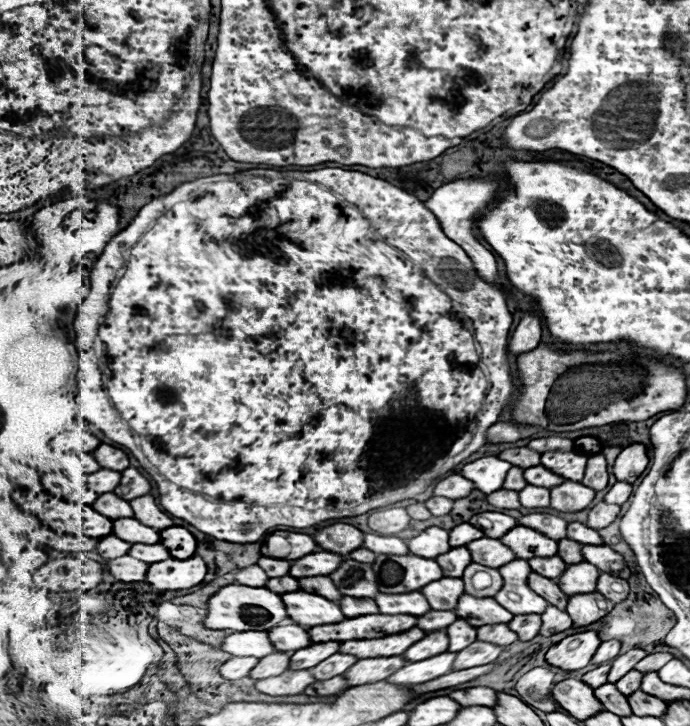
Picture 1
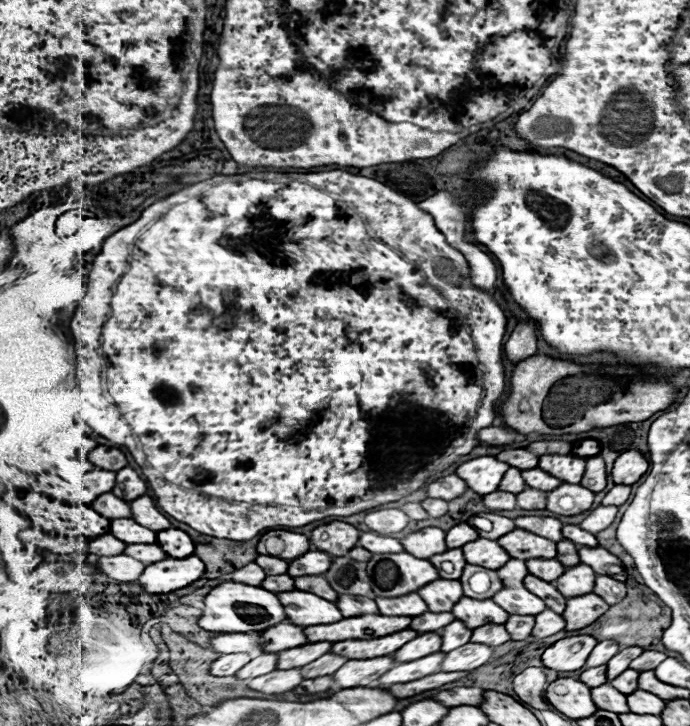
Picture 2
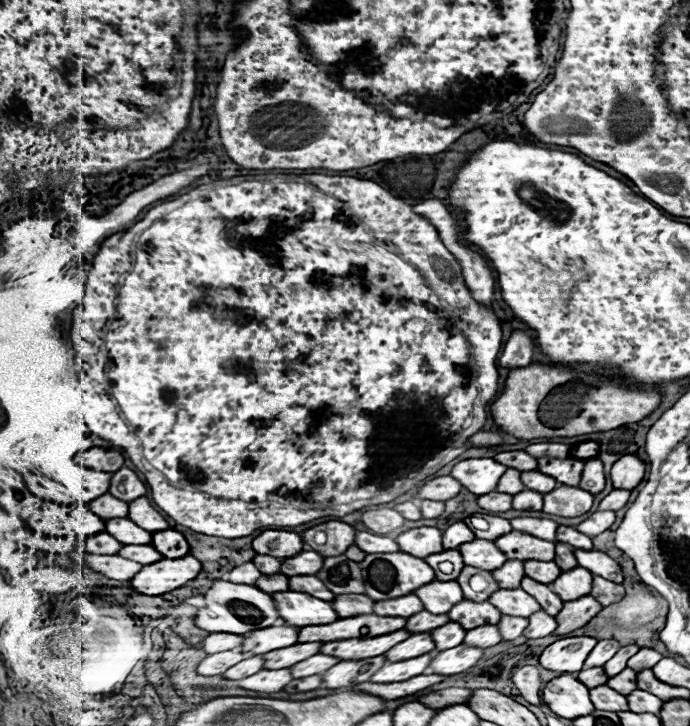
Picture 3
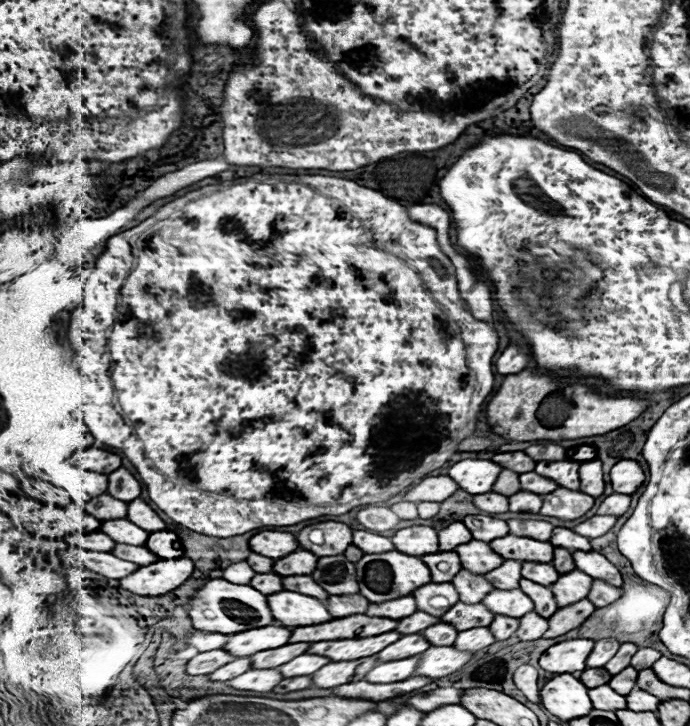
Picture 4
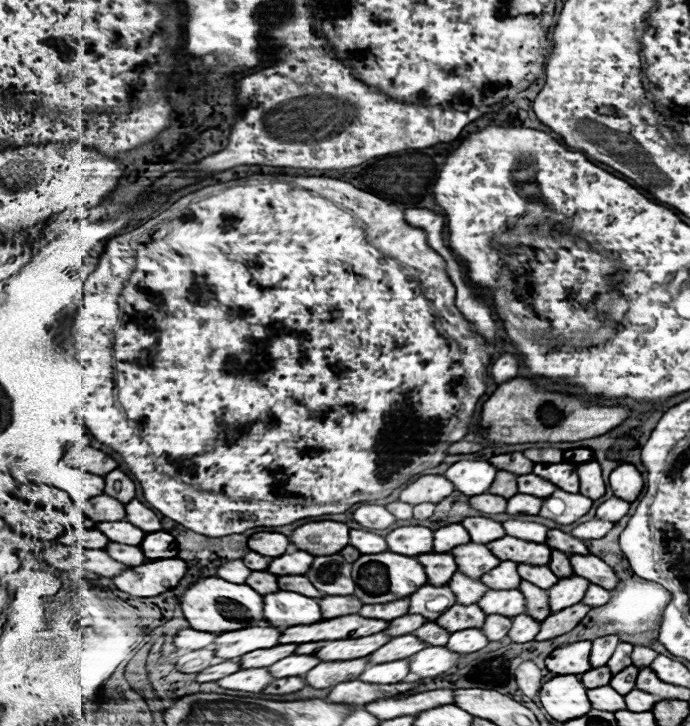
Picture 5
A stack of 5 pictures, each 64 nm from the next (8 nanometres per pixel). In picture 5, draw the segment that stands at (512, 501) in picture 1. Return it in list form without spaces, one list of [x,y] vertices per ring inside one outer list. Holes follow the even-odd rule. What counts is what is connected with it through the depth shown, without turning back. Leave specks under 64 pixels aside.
[[[480,494],[480,496],[472,496],[470,498],[472,508],[486,512],[486,514],[500,514],[506,512],[506,498],[500,498],[496,494]]]

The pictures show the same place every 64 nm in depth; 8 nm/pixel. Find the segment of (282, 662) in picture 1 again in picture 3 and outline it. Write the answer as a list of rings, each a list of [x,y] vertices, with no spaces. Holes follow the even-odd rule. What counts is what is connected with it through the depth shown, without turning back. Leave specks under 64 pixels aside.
[[[252,656],[252,658],[242,660],[240,664],[228,668],[222,676],[224,678],[230,678],[230,680],[240,680],[244,676],[252,676],[254,672],[262,672],[264,670],[264,664],[266,664],[264,656]]]

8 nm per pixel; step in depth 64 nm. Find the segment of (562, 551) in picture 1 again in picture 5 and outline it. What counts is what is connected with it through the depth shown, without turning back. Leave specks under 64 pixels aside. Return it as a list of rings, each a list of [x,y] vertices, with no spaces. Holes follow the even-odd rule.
[[[552,550],[552,558],[550,558],[550,564],[552,572],[556,572],[556,576],[572,576],[572,566],[570,566],[570,558],[566,552],[560,552],[560,550]]]

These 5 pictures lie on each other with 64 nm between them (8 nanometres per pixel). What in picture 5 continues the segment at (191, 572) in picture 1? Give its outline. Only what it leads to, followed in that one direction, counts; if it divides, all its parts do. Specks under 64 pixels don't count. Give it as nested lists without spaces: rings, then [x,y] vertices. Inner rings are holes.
[[[180,558],[152,560],[142,566],[134,566],[128,572],[112,578],[116,588],[138,598],[152,598],[178,586],[186,576],[188,566]]]

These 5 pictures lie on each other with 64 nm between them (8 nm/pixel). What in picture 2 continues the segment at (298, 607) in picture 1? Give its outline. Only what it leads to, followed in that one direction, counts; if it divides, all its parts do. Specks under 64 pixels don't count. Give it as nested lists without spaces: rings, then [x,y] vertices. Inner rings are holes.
[[[302,590],[280,592],[278,598],[286,610],[288,620],[296,626],[332,624],[336,620],[342,620],[340,610],[334,602],[328,602],[312,592],[302,592]]]

